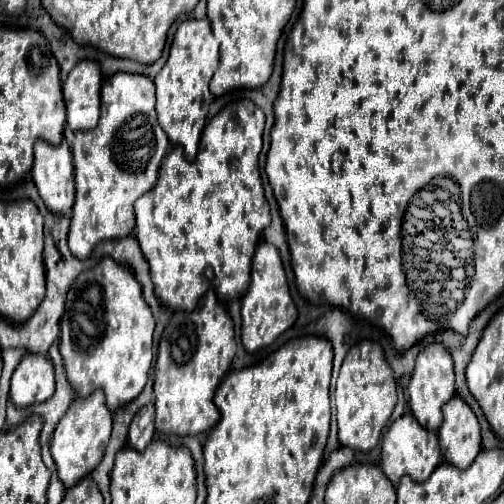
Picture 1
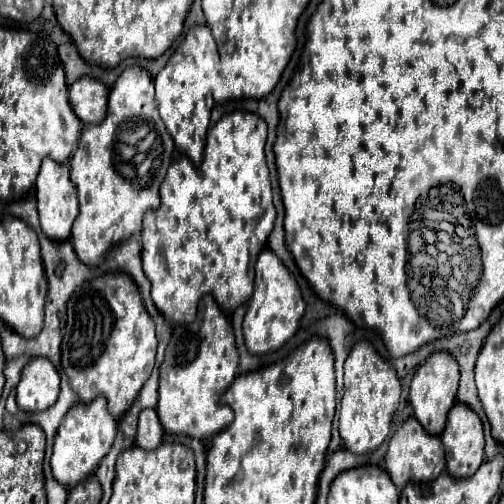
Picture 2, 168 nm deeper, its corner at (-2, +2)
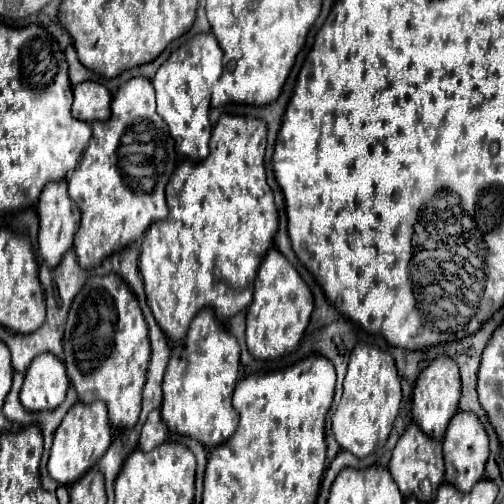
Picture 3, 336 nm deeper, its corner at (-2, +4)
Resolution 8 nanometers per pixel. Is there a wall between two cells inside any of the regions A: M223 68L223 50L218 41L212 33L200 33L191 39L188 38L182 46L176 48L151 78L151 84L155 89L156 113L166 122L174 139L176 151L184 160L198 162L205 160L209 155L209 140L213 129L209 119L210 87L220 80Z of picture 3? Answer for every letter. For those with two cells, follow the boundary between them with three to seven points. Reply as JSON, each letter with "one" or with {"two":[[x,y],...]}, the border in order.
{"A":"one"}

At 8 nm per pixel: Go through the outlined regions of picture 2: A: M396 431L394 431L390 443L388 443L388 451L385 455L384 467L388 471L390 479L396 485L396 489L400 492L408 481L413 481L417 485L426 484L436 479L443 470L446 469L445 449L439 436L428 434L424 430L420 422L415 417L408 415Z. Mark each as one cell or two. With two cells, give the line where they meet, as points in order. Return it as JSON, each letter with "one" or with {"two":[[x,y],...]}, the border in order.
{"A":"one"}

